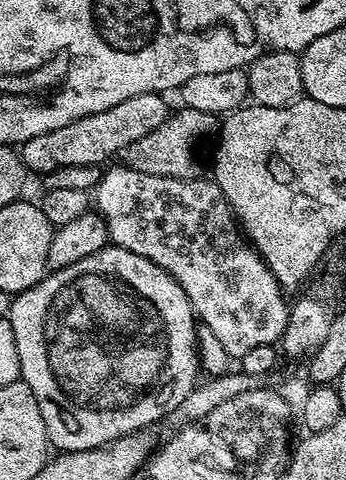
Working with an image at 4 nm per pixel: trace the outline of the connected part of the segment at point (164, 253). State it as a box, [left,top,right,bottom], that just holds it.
[95,166,290,358]

